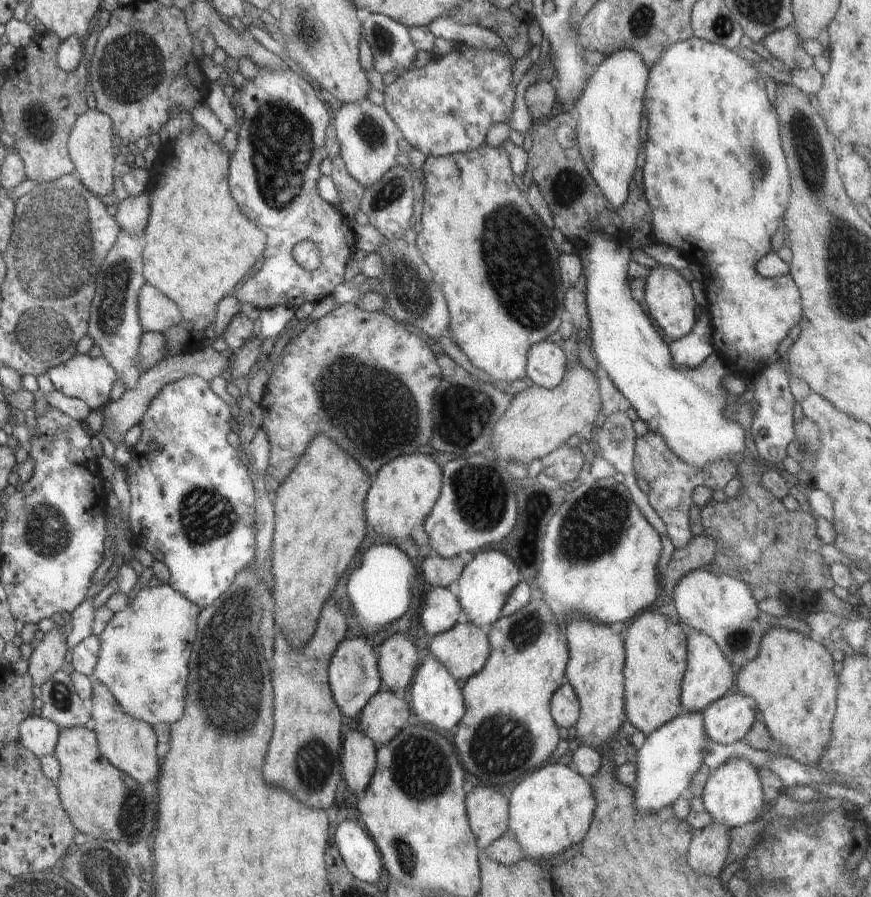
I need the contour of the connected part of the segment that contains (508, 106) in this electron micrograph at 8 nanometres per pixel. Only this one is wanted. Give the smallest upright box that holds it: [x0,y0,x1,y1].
[384,44,517,157]

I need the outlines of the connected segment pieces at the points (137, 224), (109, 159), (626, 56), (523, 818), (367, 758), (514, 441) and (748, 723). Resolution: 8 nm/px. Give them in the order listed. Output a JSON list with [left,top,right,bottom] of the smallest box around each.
[[116,192,151,237],[67,109,114,197],[574,50,648,209],[508,766,595,860],[342,727,377,794],[490,358,601,465],[702,693,756,745]]

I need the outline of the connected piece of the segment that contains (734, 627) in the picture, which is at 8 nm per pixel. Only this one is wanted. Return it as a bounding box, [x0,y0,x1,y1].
[666,569,766,668]

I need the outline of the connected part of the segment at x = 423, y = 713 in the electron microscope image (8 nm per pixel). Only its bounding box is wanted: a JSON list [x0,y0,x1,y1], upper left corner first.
[407,658,466,732]

